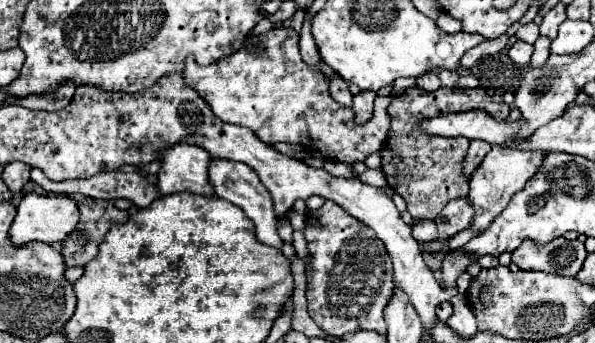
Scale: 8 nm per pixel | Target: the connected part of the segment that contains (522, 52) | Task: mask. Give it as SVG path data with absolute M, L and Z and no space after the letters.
M517 41L511 49L509 49L509 59L517 65L529 65L531 55L533 55L533 45L525 43L525 41Z

